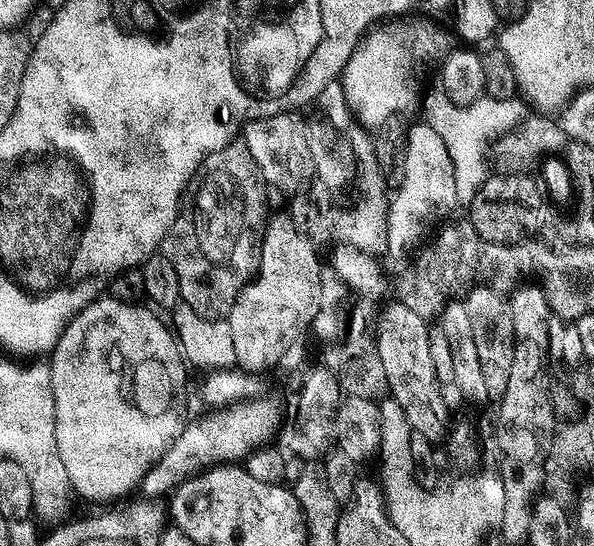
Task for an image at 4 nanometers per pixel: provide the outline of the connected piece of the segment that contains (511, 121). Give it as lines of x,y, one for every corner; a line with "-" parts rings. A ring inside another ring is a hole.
435,92
428,98
424,110
428,113
427,125
442,136
446,152
450,152
450,164
454,164
454,188
456,200
461,207
471,207
474,196
490,176
490,147
496,139
510,132
526,117
525,103
519,97
510,100
479,98
469,106
455,106
443,92

